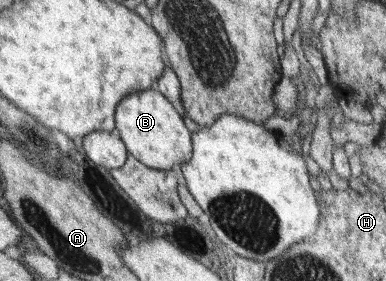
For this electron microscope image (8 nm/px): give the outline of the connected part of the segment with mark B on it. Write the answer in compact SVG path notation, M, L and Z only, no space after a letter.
M155 87L128 94L120 100L114 121L128 154L149 168L171 171L192 156L192 133L185 127L183 116Z

